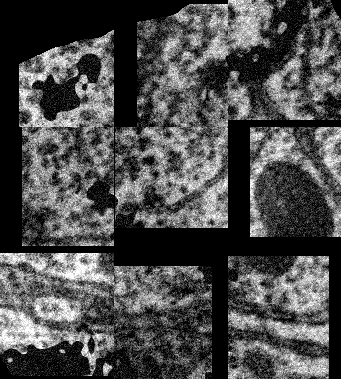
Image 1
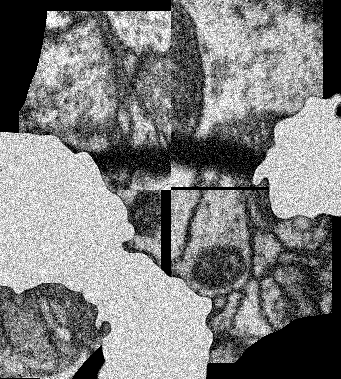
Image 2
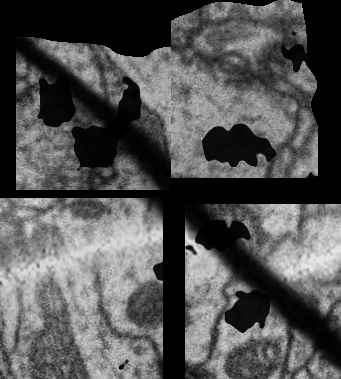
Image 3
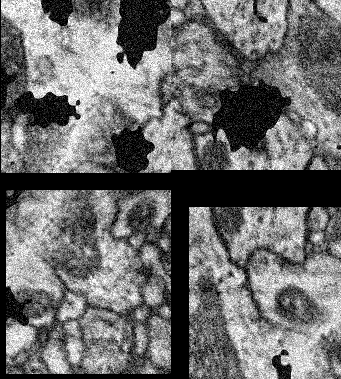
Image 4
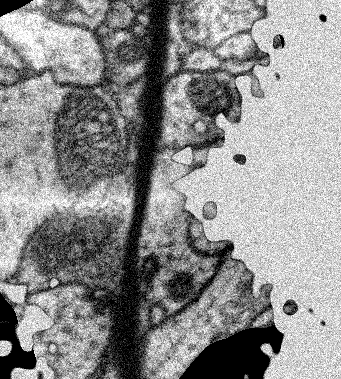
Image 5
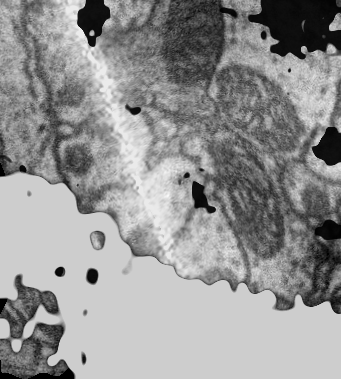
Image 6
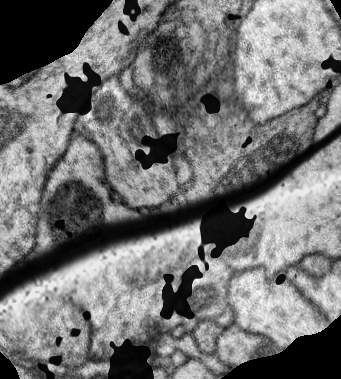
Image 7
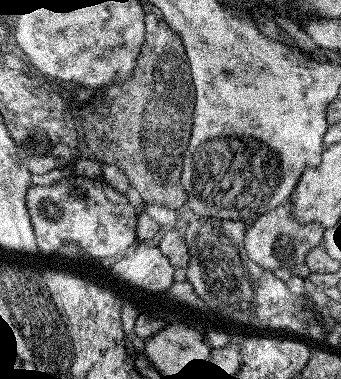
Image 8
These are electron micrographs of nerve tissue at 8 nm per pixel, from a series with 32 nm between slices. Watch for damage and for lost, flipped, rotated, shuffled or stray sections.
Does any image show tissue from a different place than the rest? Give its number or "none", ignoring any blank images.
1

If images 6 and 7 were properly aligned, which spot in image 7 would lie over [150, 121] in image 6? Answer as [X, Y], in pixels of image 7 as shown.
[172, 194]

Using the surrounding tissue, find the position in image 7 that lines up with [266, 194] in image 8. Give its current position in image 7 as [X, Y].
[235, 251]

